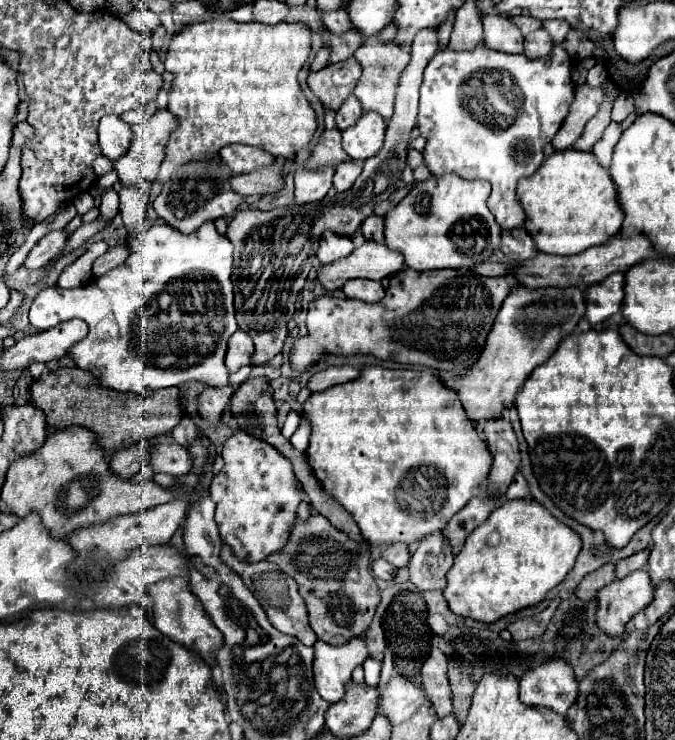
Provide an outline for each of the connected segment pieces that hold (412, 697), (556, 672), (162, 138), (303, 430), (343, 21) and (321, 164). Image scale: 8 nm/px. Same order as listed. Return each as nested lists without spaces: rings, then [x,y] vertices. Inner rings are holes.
[[[397,676],[393,678],[383,694],[379,694],[377,700],[377,712],[387,716],[391,724],[401,724],[403,720],[411,718],[411,712],[419,708],[419,704],[425,702],[423,688],[411,684],[409,680]]]
[[[563,660],[527,672],[519,682],[519,698],[527,706],[545,706],[565,716],[577,696],[577,680]]]
[[[157,110],[155,116],[151,116],[151,120],[145,126],[133,126],[135,140],[133,140],[131,148],[127,150],[125,156],[121,156],[117,162],[113,162],[119,182],[123,186],[139,188],[143,184],[153,184],[157,180],[159,166],[165,160],[165,144],[167,144],[167,136],[171,134],[171,128],[175,128],[175,116],[171,116],[171,112],[167,112],[167,110]]]
[[[301,418],[301,426],[297,428],[297,432],[291,436],[291,444],[299,450],[299,452],[305,452],[307,444],[309,444],[309,424],[305,422],[305,418]]]
[[[339,8],[339,12],[327,12],[327,16],[323,16],[323,12],[319,12],[319,16],[321,16],[323,26],[329,32],[347,32],[347,30],[355,28],[349,14],[345,12],[345,8]]]
[[[327,130],[323,132],[319,142],[315,144],[309,160],[305,162],[307,170],[317,170],[317,168],[337,168],[341,162],[347,162],[349,156],[345,156],[341,148],[341,132],[339,130]]]

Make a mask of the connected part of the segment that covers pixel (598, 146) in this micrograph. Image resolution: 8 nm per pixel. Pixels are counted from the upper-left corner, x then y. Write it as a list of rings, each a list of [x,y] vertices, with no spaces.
[[[611,122],[611,124],[607,126],[607,130],[603,132],[601,140],[595,142],[593,154],[595,154],[597,162],[599,162],[603,168],[609,168],[611,156],[613,156],[613,148],[615,148],[615,144],[617,144],[619,138],[621,138],[621,124]]]

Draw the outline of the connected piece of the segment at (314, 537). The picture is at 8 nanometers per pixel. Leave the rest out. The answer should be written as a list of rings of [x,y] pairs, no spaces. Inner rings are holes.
[[[313,514],[309,520],[295,518],[287,546],[267,556],[267,560],[275,562],[297,582],[317,640],[331,646],[341,646],[351,638],[365,634],[381,602],[379,586],[371,574],[367,544],[351,542],[343,532],[335,530],[325,516]],[[313,560],[317,564],[313,564]]]

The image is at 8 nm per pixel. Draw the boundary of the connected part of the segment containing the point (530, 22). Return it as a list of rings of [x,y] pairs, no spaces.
[[[515,16],[515,22],[517,22],[517,26],[519,26],[519,30],[527,36],[529,32],[533,32],[533,30],[537,30],[537,28],[541,28],[541,20],[537,20],[537,18],[533,18],[533,16]]]

